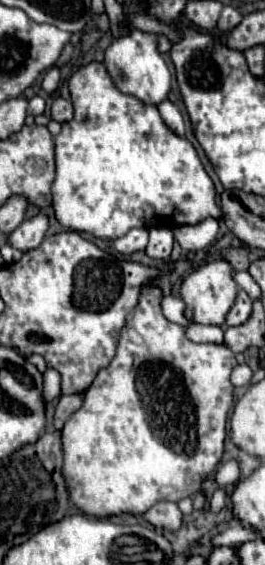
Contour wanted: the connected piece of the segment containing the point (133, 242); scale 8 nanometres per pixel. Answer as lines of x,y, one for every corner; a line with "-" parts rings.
139,227
139,229
131,229
121,239
109,241
109,245
113,245
117,251
129,255
129,253
135,253
135,251
143,251
147,247
147,241
149,241
149,231
145,227

